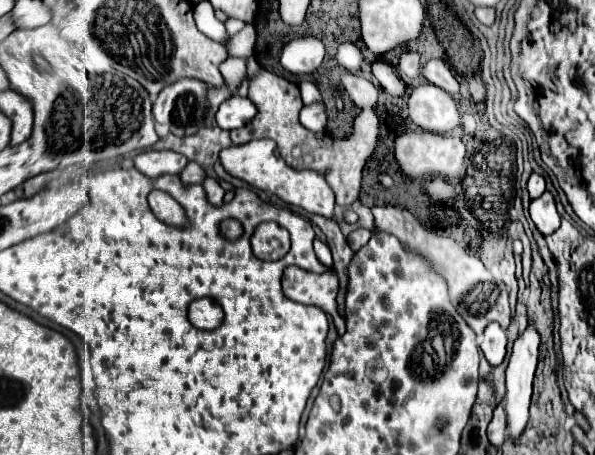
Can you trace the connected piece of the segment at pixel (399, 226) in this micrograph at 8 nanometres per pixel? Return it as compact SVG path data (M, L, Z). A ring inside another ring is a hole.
M373 206L371 211L374 215L375 227L379 231L387 231L393 233L405 247L419 251L423 255L427 255L435 265L441 267L441 275L447 279L449 285L449 295L453 305L457 307L457 311L463 315L463 319L469 323L469 327L481 335L483 329L487 327L487 323L497 321L501 323L503 329L509 327L511 323L511 313L509 313L509 301L497 301L495 295L495 287L493 287L493 279L489 277L487 267L475 257L471 255L465 247L461 247L457 241L449 239L449 237L439 237L433 231L429 231L427 227L423 227L408 210L396 208L394 206Z

